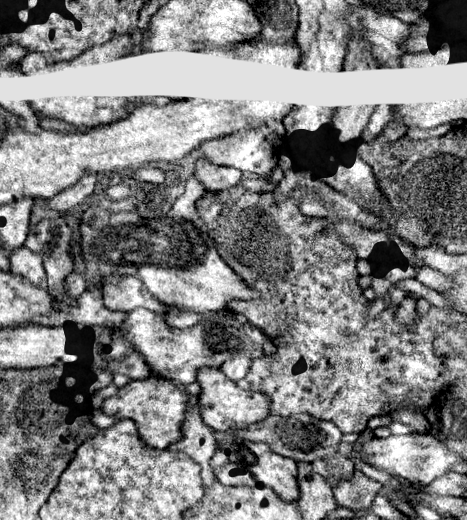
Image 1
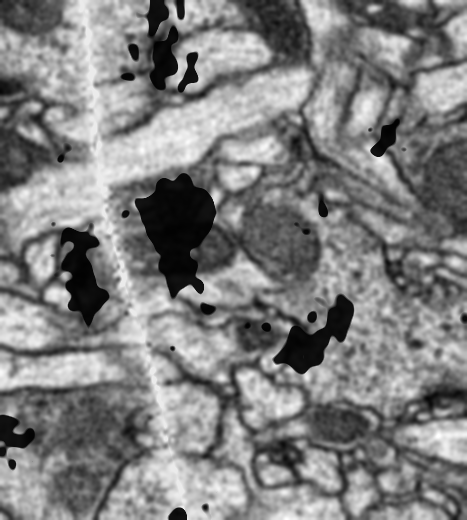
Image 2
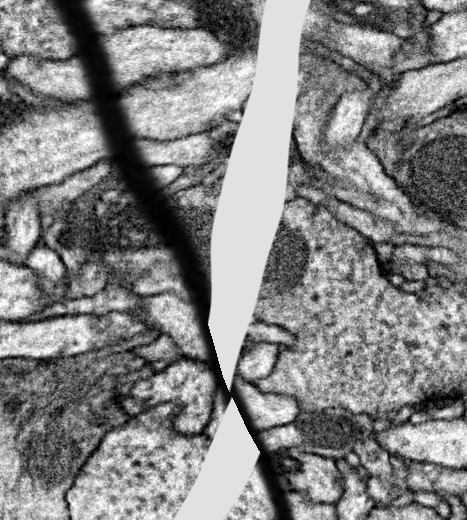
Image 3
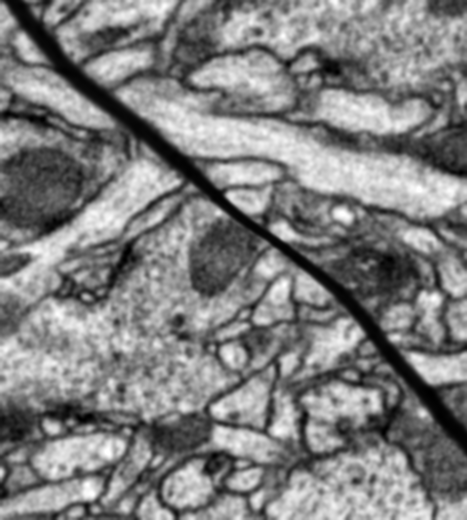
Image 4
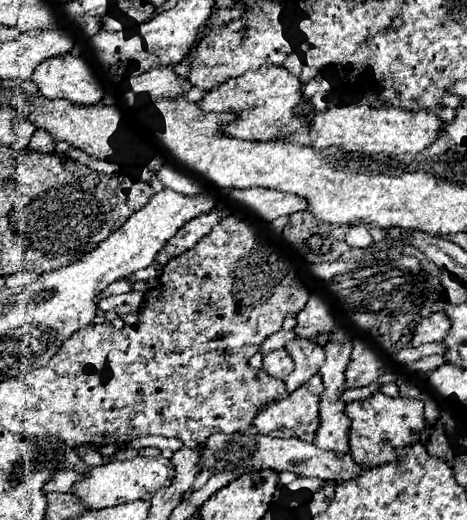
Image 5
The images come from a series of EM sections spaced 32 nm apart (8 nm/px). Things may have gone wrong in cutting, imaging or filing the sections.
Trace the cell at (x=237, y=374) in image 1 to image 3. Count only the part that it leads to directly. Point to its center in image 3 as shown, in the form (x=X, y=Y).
(x=257, y=365)

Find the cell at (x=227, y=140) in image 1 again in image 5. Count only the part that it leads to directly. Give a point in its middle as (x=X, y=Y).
(x=266, y=204)

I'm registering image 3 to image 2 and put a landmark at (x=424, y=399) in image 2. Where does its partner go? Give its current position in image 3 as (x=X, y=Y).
(x=420, y=401)

